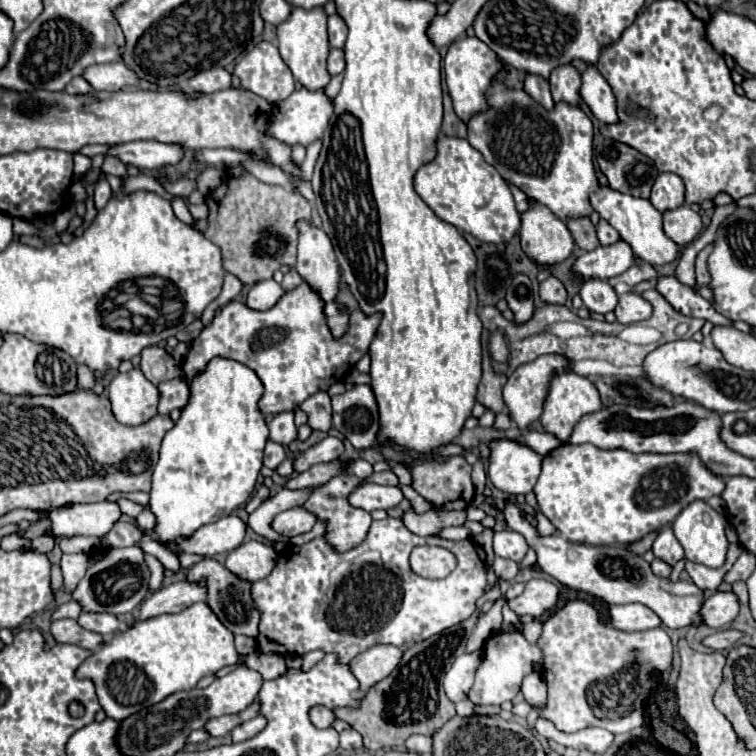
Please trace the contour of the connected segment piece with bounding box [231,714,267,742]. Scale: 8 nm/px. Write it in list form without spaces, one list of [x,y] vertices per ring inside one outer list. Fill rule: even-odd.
[[[261,714],[255,716],[255,718],[251,718],[251,720],[247,720],[247,722],[243,722],[243,724],[239,724],[237,728],[231,730],[233,742],[243,742],[243,740],[249,740],[249,738],[257,736],[265,728],[265,724],[267,724],[267,720]]]

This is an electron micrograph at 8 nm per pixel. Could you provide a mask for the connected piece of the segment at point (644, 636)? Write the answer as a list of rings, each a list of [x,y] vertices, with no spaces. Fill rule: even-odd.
[[[583,600],[567,602],[559,612],[543,622],[543,634],[537,640],[543,650],[543,678],[549,688],[549,700],[543,718],[553,722],[561,732],[579,732],[589,726],[605,728],[613,734],[631,732],[645,724],[647,702],[659,690],[669,688],[669,674],[673,666],[673,644],[663,628],[645,632],[621,632],[599,619],[593,606]]]

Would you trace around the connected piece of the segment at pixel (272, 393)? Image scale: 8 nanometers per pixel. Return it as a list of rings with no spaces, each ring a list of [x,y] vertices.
[[[305,282],[299,288],[285,292],[283,298],[265,312],[251,310],[241,302],[229,302],[191,342],[191,350],[182,363],[185,380],[191,384],[191,380],[207,368],[211,358],[231,358],[247,364],[263,382],[263,396],[259,398],[259,410],[263,414],[299,408],[299,404],[311,394],[329,390],[329,386],[343,380],[355,362],[369,350],[369,344],[375,336],[379,316],[363,316],[345,284],[339,300],[351,312],[351,328],[341,340],[333,340],[325,324],[323,302],[313,290],[309,290]]]

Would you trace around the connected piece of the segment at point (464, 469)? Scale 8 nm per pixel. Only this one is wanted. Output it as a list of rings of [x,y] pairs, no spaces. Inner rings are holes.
[[[451,456],[445,462],[425,458],[415,462],[405,462],[405,466],[411,472],[411,488],[425,498],[427,504],[433,506],[433,510],[467,510],[475,496],[475,486],[471,482],[472,466],[468,464],[464,456]]]

